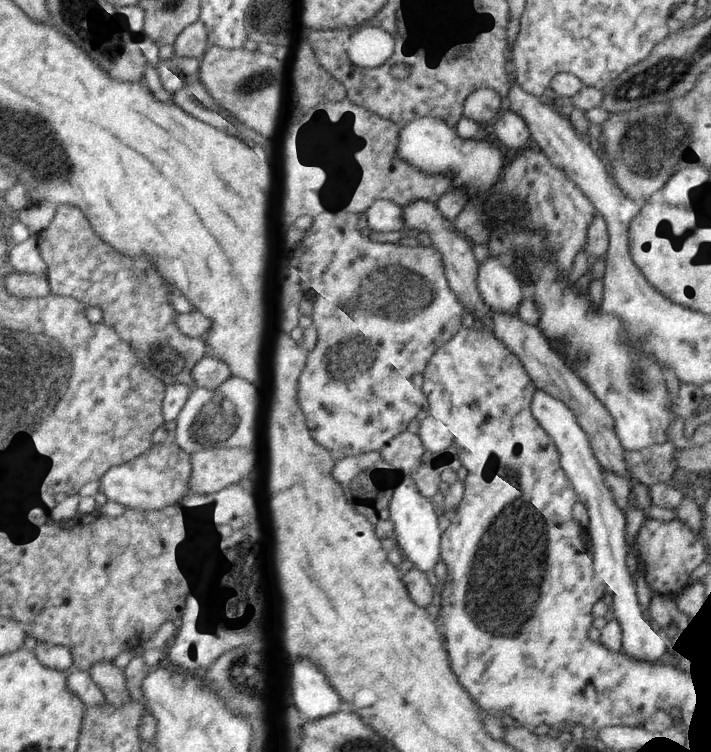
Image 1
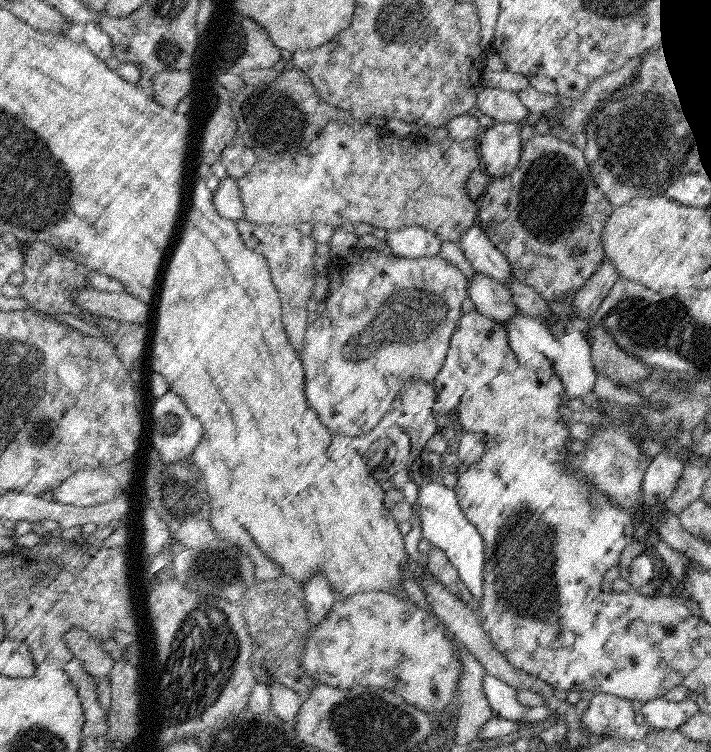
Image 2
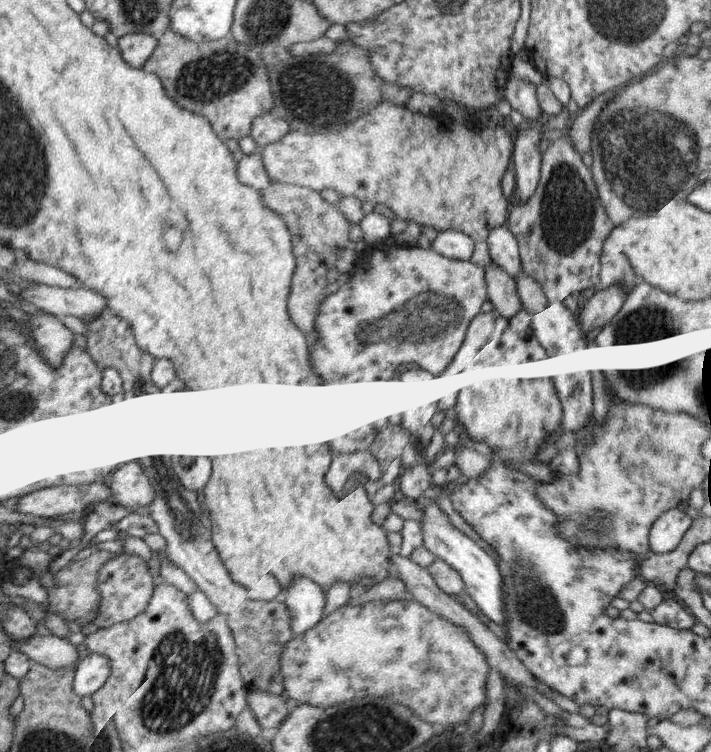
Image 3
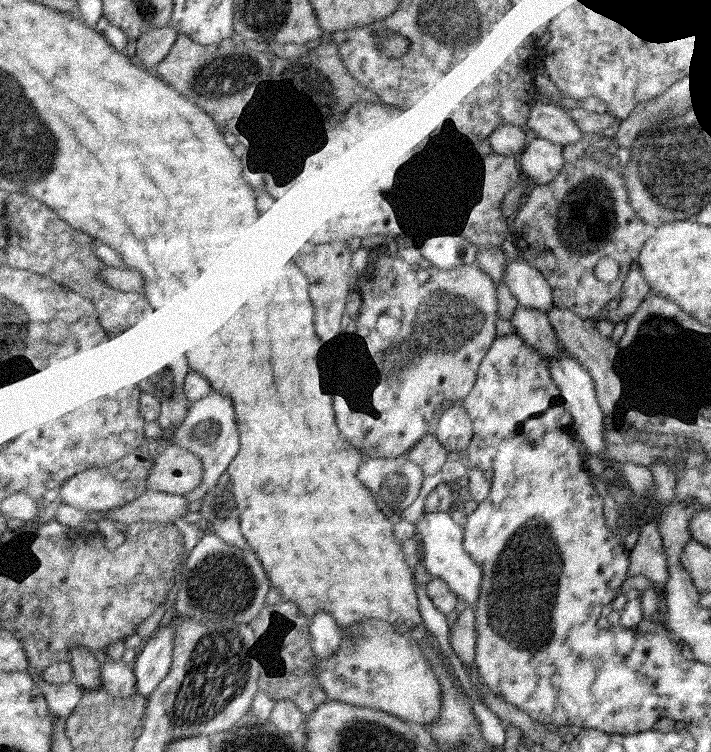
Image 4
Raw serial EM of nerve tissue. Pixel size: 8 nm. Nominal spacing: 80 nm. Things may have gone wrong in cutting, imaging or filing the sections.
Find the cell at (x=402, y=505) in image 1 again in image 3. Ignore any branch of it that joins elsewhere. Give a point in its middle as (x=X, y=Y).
(x=474, y=564)

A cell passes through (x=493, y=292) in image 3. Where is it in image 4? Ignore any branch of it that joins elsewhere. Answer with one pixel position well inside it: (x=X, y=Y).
(x=534, y=328)

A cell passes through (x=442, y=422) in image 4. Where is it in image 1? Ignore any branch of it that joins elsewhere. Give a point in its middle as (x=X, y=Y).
(x=437, y=432)

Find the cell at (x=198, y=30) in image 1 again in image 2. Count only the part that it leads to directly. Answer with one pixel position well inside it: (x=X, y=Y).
(x=172, y=86)

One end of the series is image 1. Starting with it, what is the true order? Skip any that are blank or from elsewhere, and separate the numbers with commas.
1, 4, 2, 3

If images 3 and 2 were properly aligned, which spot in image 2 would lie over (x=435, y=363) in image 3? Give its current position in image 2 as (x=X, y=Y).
(x=429, y=367)

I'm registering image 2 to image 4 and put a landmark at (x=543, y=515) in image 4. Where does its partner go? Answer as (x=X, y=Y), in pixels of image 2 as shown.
(x=536, y=481)

